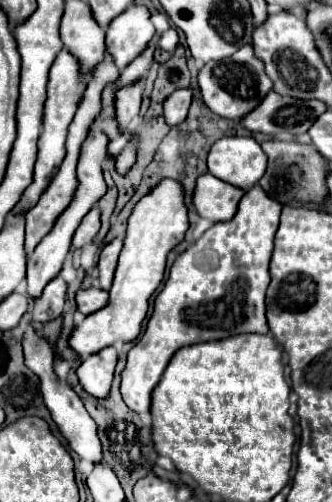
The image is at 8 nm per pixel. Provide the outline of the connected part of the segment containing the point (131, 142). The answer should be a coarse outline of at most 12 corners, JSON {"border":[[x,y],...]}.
{"border":[[128,133],[128,143],[116,155],[114,165],[126,175],[138,153],[138,139]]}

